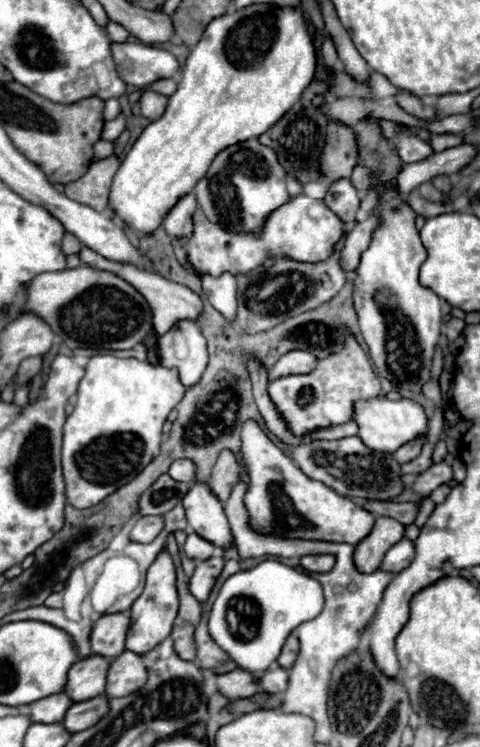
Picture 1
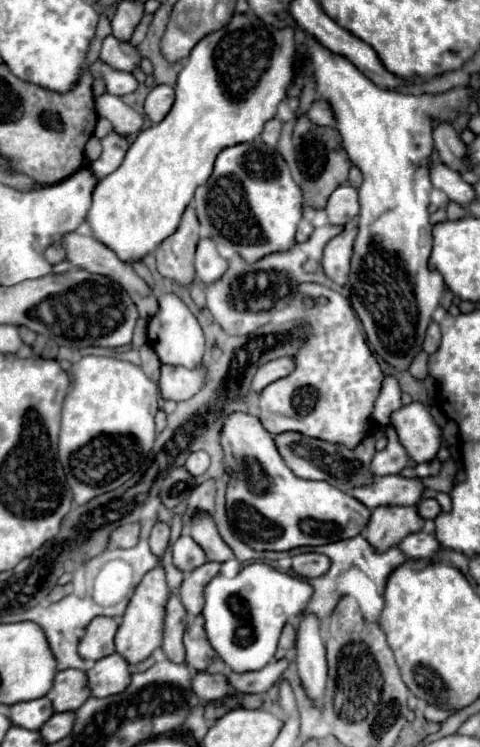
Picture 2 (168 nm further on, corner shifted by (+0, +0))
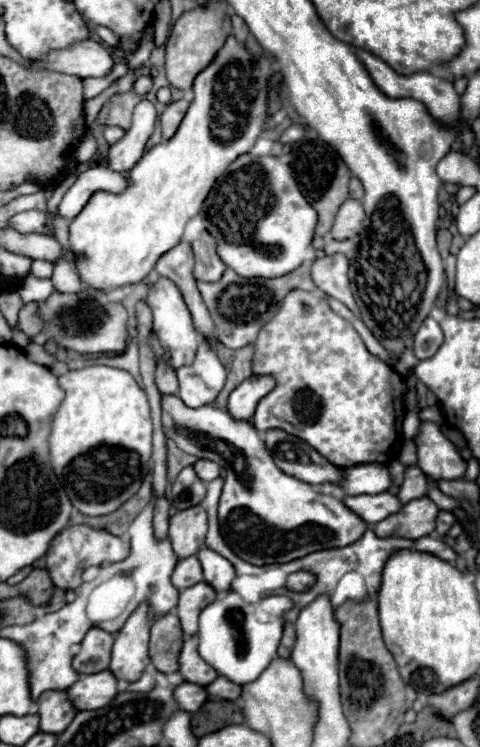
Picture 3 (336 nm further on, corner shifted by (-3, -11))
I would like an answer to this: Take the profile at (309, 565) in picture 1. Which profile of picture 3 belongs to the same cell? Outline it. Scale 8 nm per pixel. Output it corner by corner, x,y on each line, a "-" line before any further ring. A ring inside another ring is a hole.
299,570
299,572
293,572
289,578
287,578
287,588
295,590
295,592
305,592
309,590
313,584
315,584
315,574
313,572
307,572
307,570

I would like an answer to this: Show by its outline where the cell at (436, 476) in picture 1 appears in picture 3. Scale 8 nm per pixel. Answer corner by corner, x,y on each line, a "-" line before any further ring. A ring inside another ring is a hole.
391,492
381,494
359,494
359,496
347,496
345,498
347,508
351,508
357,516
361,516
367,524
377,524
385,520
391,514
397,514
403,504
399,498

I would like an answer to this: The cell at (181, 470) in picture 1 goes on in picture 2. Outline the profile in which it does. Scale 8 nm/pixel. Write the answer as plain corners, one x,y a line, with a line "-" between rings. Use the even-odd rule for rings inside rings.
196,451
196,453
192,453
192,455
188,457
188,461
186,461
184,467
186,467
194,477
198,477
198,475
206,473
208,465
210,465
210,457
208,457
208,453
204,453
204,451

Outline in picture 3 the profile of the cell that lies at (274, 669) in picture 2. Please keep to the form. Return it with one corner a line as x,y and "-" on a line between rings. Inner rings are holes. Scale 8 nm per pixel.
219,676
207,686
209,700
239,700
241,698
241,686
227,680
225,676

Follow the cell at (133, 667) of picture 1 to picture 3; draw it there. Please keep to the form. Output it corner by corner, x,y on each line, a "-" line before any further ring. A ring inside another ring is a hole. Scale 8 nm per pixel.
111,670
85,674
81,676
69,690
67,690
71,702
77,710
95,710
103,708
113,702
113,698
119,694
117,678

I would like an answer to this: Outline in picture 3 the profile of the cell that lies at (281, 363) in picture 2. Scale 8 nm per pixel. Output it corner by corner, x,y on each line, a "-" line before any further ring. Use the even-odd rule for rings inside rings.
251,376
239,384
229,396
227,412
239,420
251,420
255,414
255,404
267,396
275,388
275,378
273,376

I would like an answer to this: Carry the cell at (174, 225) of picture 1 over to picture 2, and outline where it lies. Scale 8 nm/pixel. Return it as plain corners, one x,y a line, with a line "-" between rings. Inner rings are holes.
188,207
182,215
178,231
172,237
164,239
154,251
160,275
174,279
184,287
188,287
196,279
194,253
200,237
198,231
200,231
200,223
196,219
196,213
192,207

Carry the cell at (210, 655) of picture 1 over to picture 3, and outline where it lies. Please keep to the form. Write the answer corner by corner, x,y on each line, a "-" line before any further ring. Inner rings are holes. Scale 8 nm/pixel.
187,636
181,656
179,656
179,672
187,682
195,682
201,686
211,684
219,674
215,668
211,668
201,656
199,656
199,638
197,636

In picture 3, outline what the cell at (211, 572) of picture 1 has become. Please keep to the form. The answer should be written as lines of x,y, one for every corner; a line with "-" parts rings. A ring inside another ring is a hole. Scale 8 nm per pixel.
199,582
191,588
185,588
179,594
179,604
177,604
177,614
181,618
181,628
185,634
195,634
197,632
197,620
199,612
217,598
217,592
211,584

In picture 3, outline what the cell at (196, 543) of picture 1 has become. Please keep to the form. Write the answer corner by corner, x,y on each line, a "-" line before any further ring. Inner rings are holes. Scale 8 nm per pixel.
189,556
189,558
181,558
173,570
171,576
175,588
183,590
189,588
191,584
197,584
199,580
203,580
203,568
197,556

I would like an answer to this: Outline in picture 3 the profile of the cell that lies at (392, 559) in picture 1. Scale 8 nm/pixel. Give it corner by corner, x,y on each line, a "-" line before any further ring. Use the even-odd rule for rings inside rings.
423,536
415,542
415,550
417,552
427,552
427,554
433,554
445,562
455,562
455,552
439,538
433,538
433,536

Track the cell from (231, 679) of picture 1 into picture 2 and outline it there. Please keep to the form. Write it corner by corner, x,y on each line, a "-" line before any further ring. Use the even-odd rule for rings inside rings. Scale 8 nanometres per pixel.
196,673
192,679
192,691
196,693
198,699
204,699
204,701
222,699
228,695
228,689
230,689
230,683
222,673
218,675

